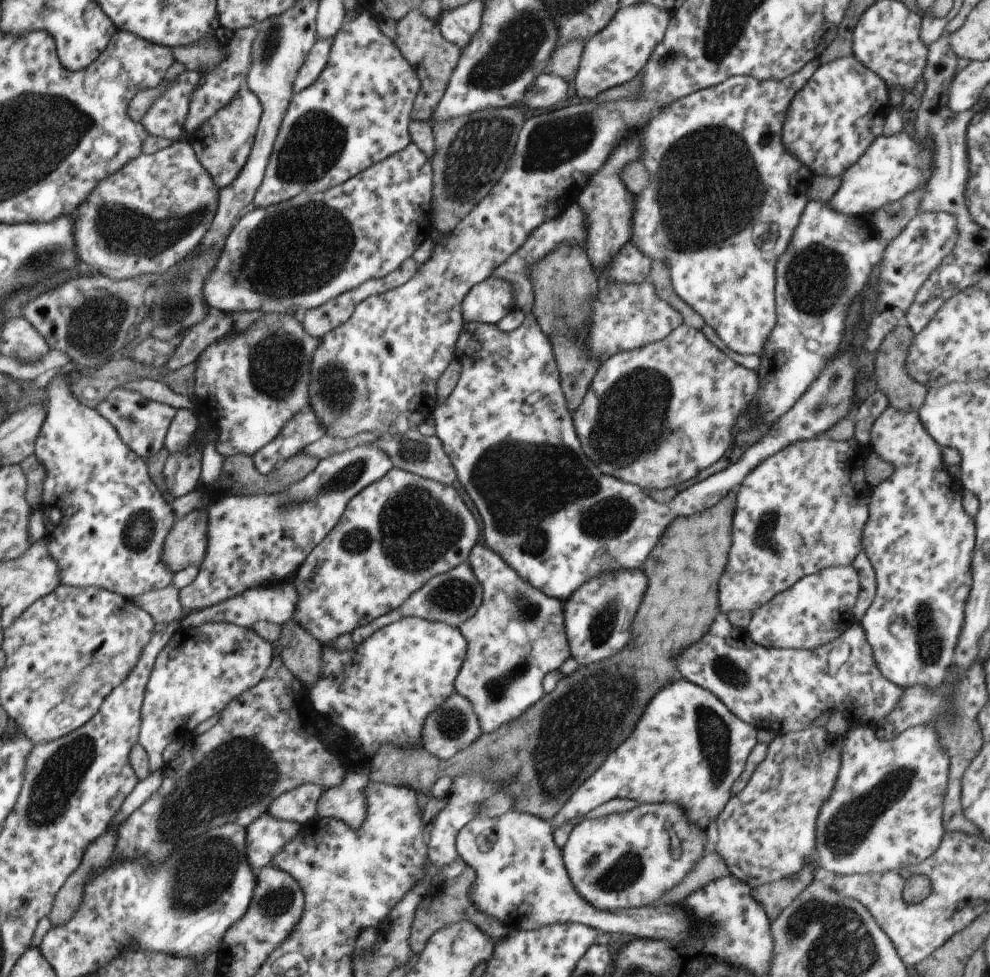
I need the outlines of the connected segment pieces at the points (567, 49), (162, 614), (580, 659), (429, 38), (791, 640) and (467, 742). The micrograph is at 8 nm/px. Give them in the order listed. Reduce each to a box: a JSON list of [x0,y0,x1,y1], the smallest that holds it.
[[546,40,584,80],[131,585,186,627],[563,570,646,665],[394,8,462,121],[745,565,860,649],[422,693,481,760]]

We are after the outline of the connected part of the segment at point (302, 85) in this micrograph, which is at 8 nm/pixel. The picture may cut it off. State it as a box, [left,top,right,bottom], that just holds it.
[292,37,334,94]

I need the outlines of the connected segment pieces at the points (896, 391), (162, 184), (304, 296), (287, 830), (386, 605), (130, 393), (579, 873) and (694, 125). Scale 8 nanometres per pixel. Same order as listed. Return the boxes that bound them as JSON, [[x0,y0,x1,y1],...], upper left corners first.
[[874,324,928,413],[74,139,219,281],[203,143,434,319],[247,814,302,871],[291,466,480,644],[95,389,178,459],[563,802,707,912],[630,58,820,355]]

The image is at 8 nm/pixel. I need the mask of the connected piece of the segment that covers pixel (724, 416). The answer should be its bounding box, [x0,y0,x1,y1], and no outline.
[571,324,759,490]

